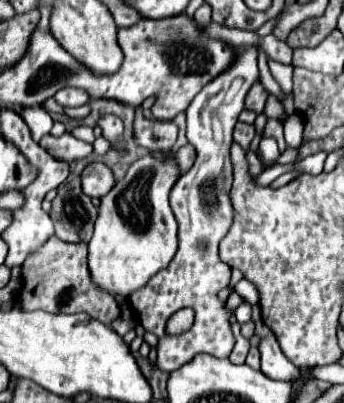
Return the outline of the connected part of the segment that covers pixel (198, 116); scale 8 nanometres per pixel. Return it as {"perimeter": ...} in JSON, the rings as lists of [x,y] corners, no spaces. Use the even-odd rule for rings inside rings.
{"perimeter":[[[247,47],[247,49],[241,49],[235,63],[225,71],[221,73],[217,79],[213,79],[211,83],[207,83],[201,93],[195,95],[193,103],[189,105],[189,109],[185,111],[187,113],[187,139],[193,147],[197,147],[197,159],[193,163],[193,167],[181,175],[177,179],[177,183],[173,185],[171,189],[171,209],[175,211],[175,217],[177,217],[177,223],[179,223],[179,249],[173,257],[173,261],[169,263],[167,269],[159,271],[155,277],[149,279],[149,283],[137,291],[133,291],[129,295],[129,305],[133,307],[133,313],[137,311],[135,319],[139,319],[139,323],[155,333],[159,337],[159,343],[157,343],[157,369],[161,371],[171,373],[175,369],[179,369],[183,363],[189,362],[193,359],[193,355],[199,355],[199,353],[209,353],[217,359],[227,359],[229,353],[233,351],[233,345],[235,345],[235,337],[233,337],[233,331],[231,331],[231,321],[233,321],[233,315],[235,311],[231,311],[219,297],[217,293],[229,285],[229,279],[231,279],[231,267],[225,265],[221,259],[219,259],[219,243],[221,239],[227,235],[231,223],[233,223],[233,205],[231,205],[231,199],[229,199],[229,189],[231,189],[231,183],[233,183],[233,173],[231,173],[231,157],[229,157],[229,147],[233,143],[231,139],[231,133],[233,133],[233,127],[237,123],[237,117],[239,113],[243,111],[243,99],[249,91],[249,87],[257,81],[259,77],[259,71],[257,71],[257,49],[255,47]],[[183,307],[191,307],[195,311],[195,321],[191,325],[189,331],[185,333],[179,333],[179,335],[167,335],[165,333],[165,327],[167,327],[167,321],[169,317],[183,309]]]}

